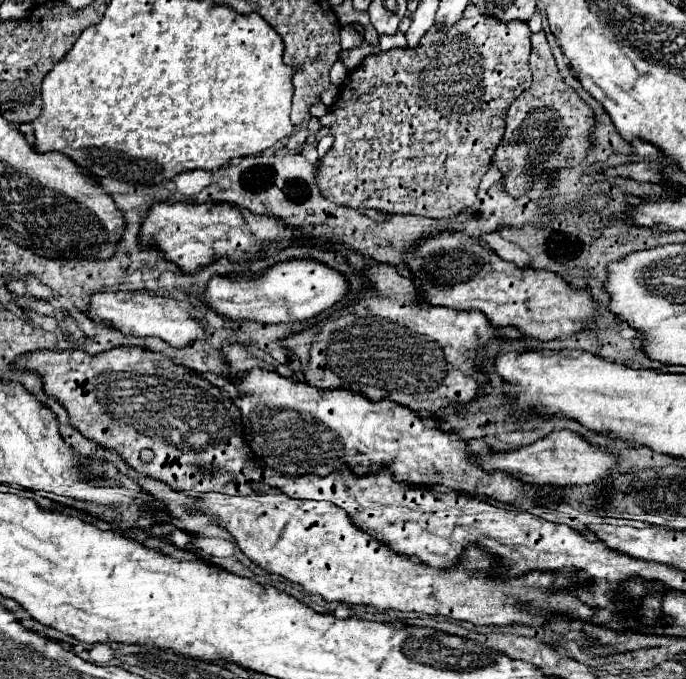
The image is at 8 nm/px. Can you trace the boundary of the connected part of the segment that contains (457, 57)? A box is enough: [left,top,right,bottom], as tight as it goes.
[316,5,532,219]

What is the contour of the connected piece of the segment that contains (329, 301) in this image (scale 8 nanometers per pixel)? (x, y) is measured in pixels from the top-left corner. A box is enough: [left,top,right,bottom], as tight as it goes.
[200,259,348,323]

